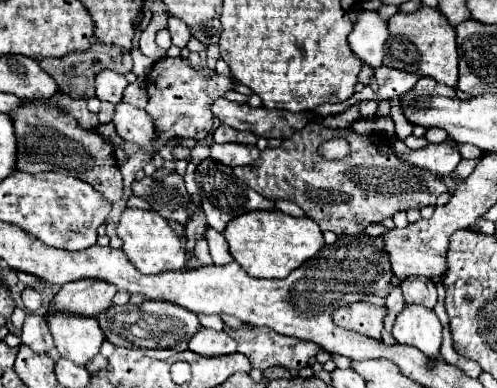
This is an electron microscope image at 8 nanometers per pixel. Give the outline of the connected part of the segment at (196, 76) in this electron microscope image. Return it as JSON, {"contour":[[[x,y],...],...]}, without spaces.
{"contour":[[[160,58],[152,72],[150,72],[148,90],[148,104],[145,110],[158,120],[158,128],[162,134],[162,144],[172,136],[180,138],[194,138],[204,140],[210,134],[210,106],[216,98],[220,98],[226,90],[232,90],[232,78],[222,74],[202,76],[198,70],[190,68],[182,58]]]}

